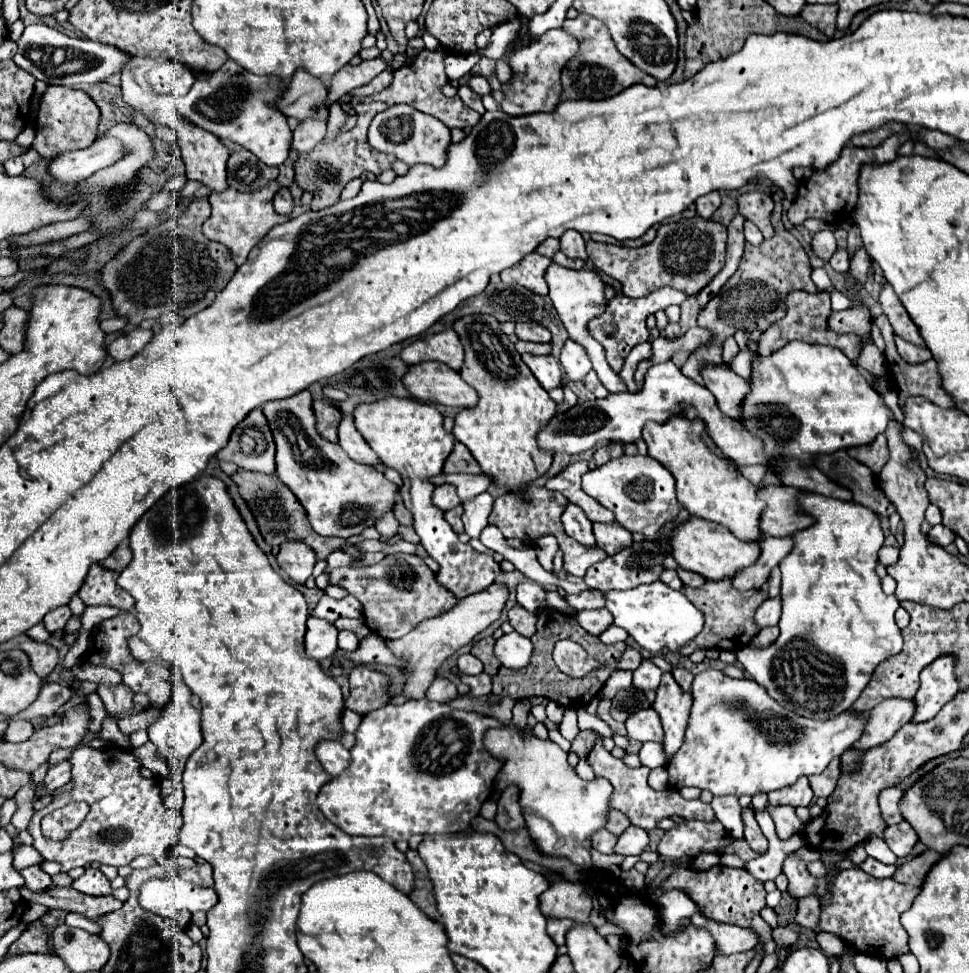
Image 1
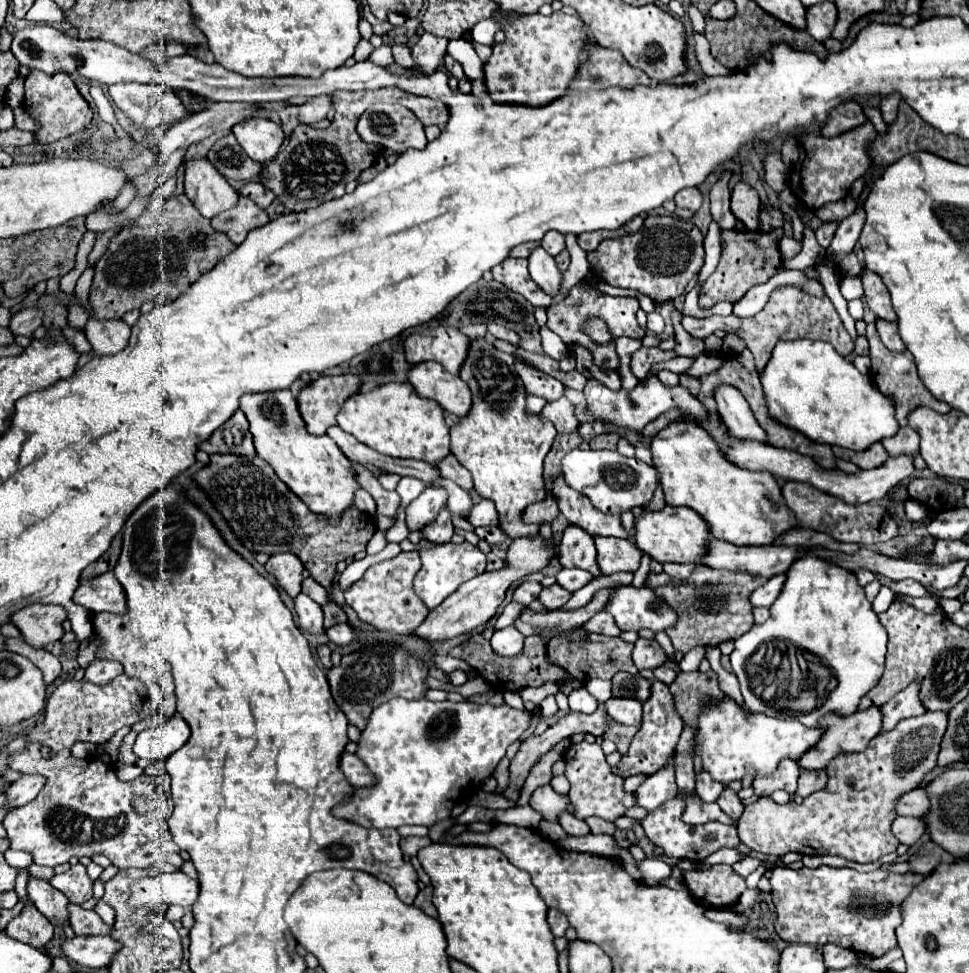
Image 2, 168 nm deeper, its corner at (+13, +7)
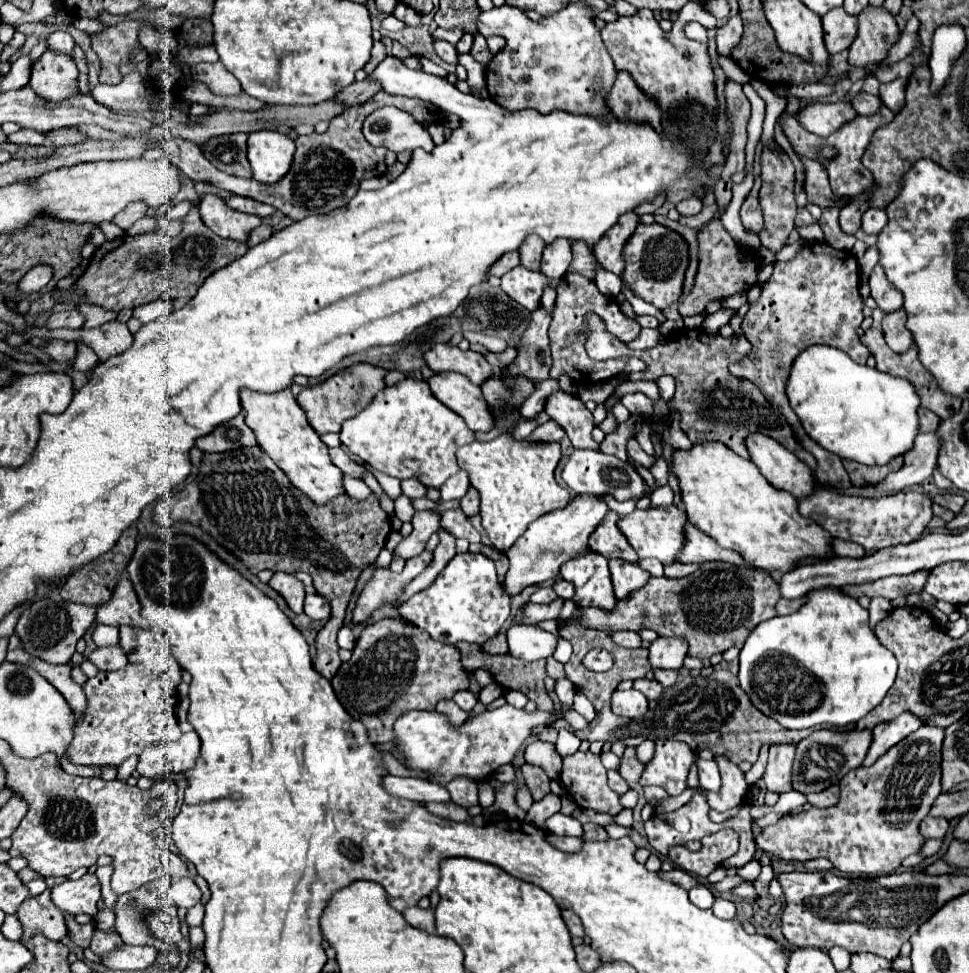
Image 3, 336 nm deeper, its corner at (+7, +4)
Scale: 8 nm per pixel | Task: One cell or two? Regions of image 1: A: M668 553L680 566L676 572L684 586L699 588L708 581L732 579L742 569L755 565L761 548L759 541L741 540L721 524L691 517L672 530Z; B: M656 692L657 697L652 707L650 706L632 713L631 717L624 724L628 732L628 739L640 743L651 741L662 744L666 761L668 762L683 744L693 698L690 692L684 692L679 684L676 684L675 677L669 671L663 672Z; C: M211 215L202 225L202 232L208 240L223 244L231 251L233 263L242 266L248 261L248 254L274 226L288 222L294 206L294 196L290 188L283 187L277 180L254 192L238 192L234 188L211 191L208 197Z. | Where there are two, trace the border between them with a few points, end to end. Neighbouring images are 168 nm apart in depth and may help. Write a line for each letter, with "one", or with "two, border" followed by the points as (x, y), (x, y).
A: two, border (679, 567), (696, 571), (708, 580)
B: two, border (652, 707), (659, 716), (663, 731), (662, 743)
C: two, border (281, 186), (273, 197), (272, 204), (277, 212), (287, 215)

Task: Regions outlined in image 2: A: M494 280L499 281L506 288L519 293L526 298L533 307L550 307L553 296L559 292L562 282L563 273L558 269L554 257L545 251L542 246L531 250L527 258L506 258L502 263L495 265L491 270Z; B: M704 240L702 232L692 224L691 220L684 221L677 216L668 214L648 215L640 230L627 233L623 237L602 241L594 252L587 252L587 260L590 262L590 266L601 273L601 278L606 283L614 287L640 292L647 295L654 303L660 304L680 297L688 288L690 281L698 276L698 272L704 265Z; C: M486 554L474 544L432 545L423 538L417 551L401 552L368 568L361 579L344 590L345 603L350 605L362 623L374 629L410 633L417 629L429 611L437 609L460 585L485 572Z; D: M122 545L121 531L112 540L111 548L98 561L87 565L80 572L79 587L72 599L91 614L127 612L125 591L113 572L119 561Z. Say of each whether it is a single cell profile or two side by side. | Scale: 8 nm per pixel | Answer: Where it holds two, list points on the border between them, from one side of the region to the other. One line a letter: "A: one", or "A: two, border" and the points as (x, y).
A: two, border (527, 258), (527, 269), (531, 278), (544, 291), (553, 295)
B: one
C: two, border (418, 549), (420, 567), (415, 573), (412, 587), (414, 594), (429, 610)
D: two, border (112, 571), (107, 570), (92, 578), (80, 581)

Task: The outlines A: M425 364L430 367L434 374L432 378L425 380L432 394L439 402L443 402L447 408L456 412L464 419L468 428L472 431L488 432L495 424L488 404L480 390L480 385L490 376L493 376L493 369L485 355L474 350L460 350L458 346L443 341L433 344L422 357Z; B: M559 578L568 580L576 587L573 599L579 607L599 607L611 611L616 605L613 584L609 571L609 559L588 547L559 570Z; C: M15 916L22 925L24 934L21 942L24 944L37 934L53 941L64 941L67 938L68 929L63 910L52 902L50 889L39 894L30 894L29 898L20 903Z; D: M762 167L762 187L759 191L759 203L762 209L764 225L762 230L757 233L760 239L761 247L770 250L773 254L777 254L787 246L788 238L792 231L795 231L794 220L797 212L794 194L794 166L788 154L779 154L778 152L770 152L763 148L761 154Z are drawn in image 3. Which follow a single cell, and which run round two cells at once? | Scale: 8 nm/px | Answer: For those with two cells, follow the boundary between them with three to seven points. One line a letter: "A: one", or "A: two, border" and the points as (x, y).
A: two, border (436, 373), (447, 370), (455, 371), (465, 375), (473, 383), (479, 385)
B: one
C: one
D: one

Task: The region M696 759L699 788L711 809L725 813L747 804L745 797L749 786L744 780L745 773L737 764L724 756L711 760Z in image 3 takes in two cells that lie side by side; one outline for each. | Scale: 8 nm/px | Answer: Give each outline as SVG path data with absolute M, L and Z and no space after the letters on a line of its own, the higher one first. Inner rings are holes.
M716 756L721 774L721 787L718 793L705 791L703 796L713 810L721 813L728 812L737 806L743 807L746 803L746 791L749 786L744 777L744 772L737 764L728 760L728 757Z
M697 758L697 772L700 777L700 790L718 793L721 787L721 774L716 759Z

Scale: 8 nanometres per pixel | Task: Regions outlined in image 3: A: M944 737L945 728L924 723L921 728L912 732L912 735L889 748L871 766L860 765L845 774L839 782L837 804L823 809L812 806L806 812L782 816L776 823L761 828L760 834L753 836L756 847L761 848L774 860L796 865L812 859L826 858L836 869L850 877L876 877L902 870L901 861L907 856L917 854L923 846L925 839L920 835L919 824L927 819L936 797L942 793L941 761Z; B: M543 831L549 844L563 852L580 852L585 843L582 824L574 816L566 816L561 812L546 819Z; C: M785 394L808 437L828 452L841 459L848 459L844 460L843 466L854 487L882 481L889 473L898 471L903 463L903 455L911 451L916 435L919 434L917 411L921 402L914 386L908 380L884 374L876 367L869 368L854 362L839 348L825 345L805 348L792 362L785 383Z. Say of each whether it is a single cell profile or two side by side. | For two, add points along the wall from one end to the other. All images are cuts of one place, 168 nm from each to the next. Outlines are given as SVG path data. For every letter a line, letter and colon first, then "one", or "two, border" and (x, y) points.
A: one
B: two, border (544, 833), (549, 832), (582, 837)
C: two, border (902, 457), (895, 456), (880, 464), (860, 463), (854, 459), (848, 460)

